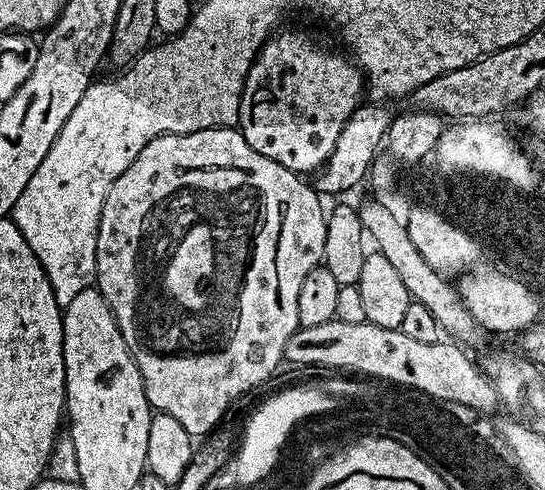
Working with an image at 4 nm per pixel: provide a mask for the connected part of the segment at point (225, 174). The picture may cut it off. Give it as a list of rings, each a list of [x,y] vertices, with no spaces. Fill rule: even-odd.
[[[234,126],[210,127],[193,133],[159,135],[153,141],[149,141],[149,145],[145,145],[145,149],[137,153],[133,165],[129,165],[129,169],[125,169],[125,173],[121,173],[121,177],[117,177],[117,181],[113,181],[113,185],[107,191],[97,229],[97,253],[95,254],[97,290],[105,297],[125,337],[125,345],[135,359],[137,369],[143,378],[143,388],[152,408],[156,412],[163,412],[174,417],[192,437],[202,437],[208,431],[218,427],[224,422],[226,415],[223,414],[226,413],[230,403],[237,402],[242,395],[249,394],[254,387],[261,386],[278,369],[279,363],[284,362],[283,354],[289,337],[293,337],[293,333],[300,328],[297,317],[297,297],[301,293],[301,284],[305,282],[305,277],[309,277],[309,273],[320,266],[323,260],[327,228],[325,207],[321,205],[322,198],[314,186],[303,179],[306,178],[296,177],[280,169],[277,161],[257,153],[257,149],[253,149],[249,141],[245,141],[245,137]],[[189,207],[195,207],[197,213],[205,215],[203,221],[197,217],[199,223],[195,233],[163,233],[155,241],[151,239],[149,229],[159,217],[173,215],[173,213],[189,213]],[[241,275],[243,279],[247,275],[247,281],[241,281],[241,289],[237,289],[237,285],[231,285],[231,287],[227,285],[225,289],[221,287],[221,277],[239,279]]]

